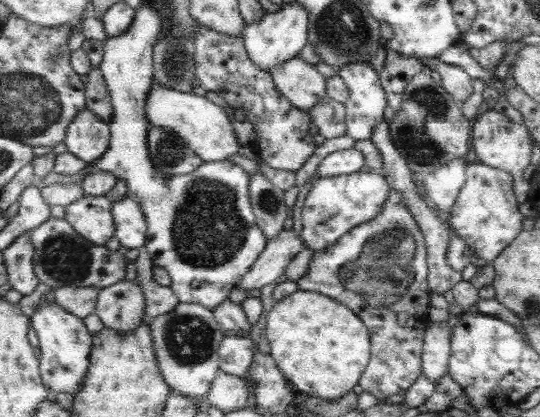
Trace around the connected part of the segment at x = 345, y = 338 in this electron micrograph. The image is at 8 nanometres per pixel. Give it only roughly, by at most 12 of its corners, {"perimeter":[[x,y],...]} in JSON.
{"perimeter":[[298,290],[269,311],[269,356],[301,397],[339,399],[370,361],[367,326]]}

